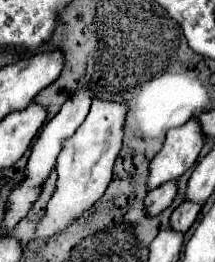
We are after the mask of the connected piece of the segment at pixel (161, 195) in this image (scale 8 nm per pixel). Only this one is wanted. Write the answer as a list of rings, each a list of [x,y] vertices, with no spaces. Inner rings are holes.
[[[177,180],[165,182],[165,184],[161,184],[159,188],[151,190],[151,192],[147,194],[147,198],[145,198],[147,214],[159,214],[161,210],[165,210],[165,208],[173,202],[175,194],[177,194]]]

